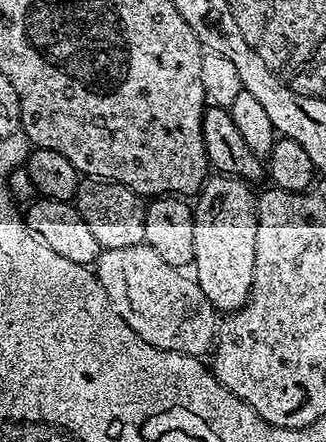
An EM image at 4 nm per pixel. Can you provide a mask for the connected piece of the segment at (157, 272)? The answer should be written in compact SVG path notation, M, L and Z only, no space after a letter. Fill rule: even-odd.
M141 242L136 247L125 249L100 250L99 258L93 264L93 270L99 279L101 289L105 291L105 297L109 297L109 305L113 305L121 321L125 321L125 325L129 325L131 332L141 337L141 341L162 351L196 357L206 356L214 348L221 322L215 306L209 301L209 297L205 297L205 293L201 293L198 283L190 274L168 265L160 255L153 253L153 249L149 249L146 243Z

